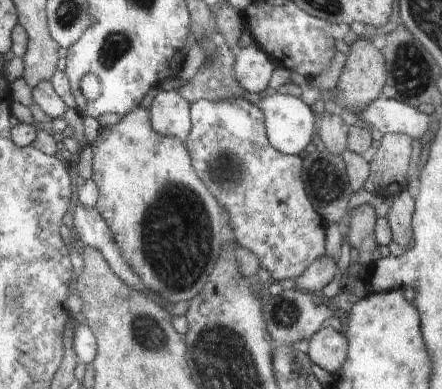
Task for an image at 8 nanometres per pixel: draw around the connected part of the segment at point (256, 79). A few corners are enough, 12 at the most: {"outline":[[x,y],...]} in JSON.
{"outline":[[257,45],[238,49],[234,71],[246,93],[266,91],[274,70]]}

